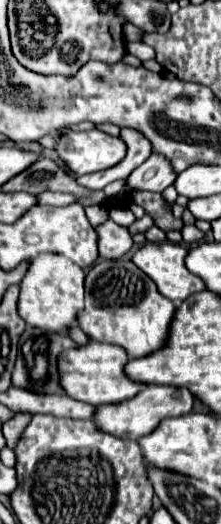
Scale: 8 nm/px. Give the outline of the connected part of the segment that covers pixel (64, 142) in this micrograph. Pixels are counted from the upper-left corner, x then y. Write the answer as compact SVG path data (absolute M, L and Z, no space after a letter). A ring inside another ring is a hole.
M100 129L70 131L60 137L56 151L74 175L96 173L114 167L126 157L126 143Z

